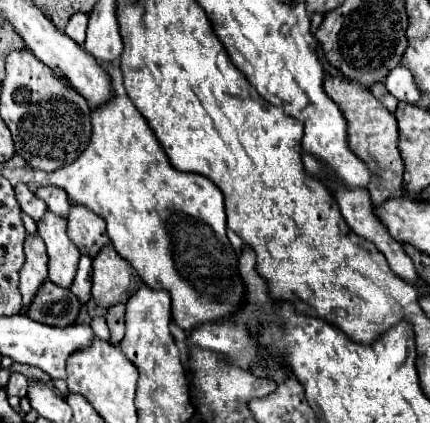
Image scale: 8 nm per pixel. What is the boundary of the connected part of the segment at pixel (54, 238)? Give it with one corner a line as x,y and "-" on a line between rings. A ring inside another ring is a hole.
46,211
38,221
38,235
48,249
48,279
58,287
68,289
76,275
80,251
66,235
66,219

